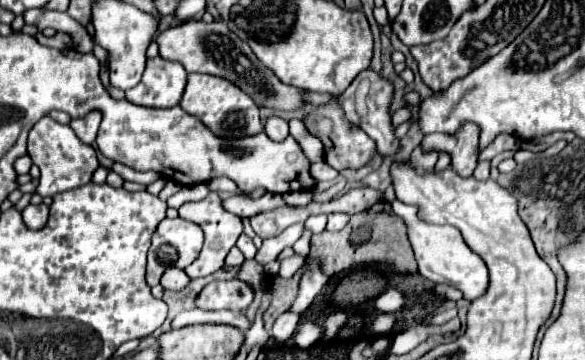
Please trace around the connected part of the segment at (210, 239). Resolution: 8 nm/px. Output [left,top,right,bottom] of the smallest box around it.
[180,192,242,278]

